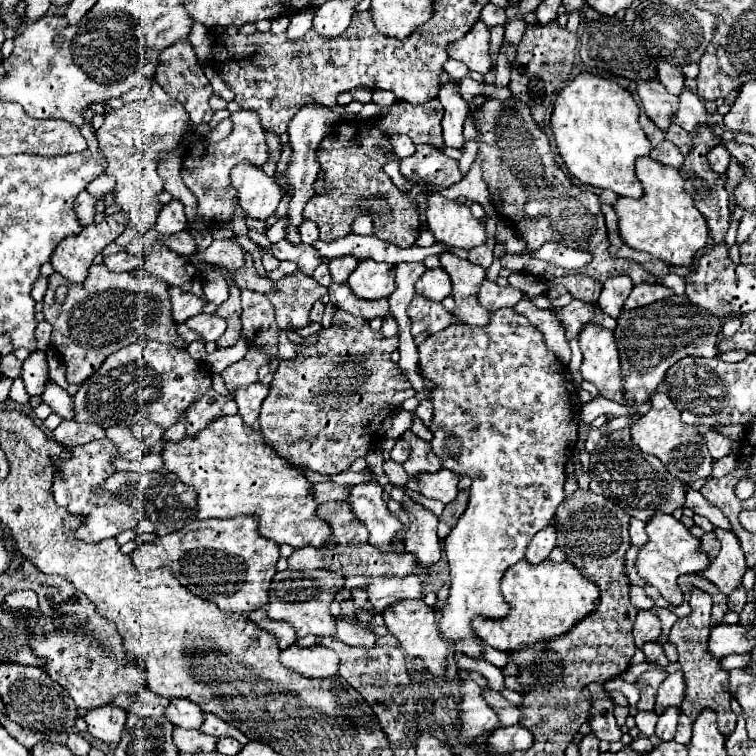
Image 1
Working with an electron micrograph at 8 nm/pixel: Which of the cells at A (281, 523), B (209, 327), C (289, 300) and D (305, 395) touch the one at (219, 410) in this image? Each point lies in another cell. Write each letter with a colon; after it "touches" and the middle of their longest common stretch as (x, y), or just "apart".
A: touches (210, 423)
B: apart
C: apart
D: apart

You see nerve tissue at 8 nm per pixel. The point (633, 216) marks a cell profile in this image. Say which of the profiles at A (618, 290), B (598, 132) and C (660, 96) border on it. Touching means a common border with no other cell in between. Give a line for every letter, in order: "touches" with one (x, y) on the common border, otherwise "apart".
A: apart
B: touches (638, 178)
C: apart

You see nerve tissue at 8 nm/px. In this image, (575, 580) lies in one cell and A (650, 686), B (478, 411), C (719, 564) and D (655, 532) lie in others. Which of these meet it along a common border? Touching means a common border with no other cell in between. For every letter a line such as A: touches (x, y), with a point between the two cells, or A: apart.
A: apart
B: touches (502, 595)
C: apart
D: apart

